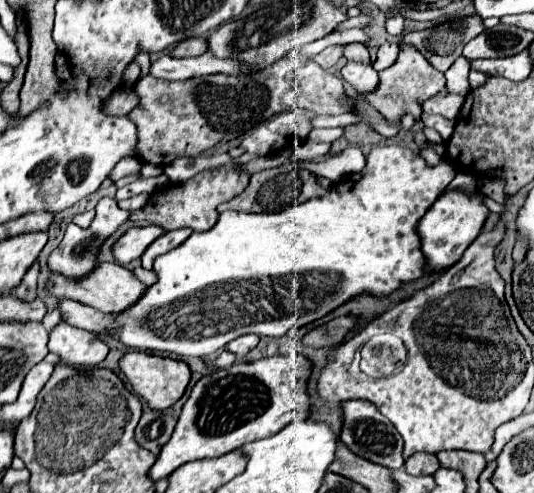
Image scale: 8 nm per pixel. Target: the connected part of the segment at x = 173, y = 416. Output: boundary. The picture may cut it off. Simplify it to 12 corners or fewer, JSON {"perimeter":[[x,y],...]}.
{"perimeter":[[145,411],[135,441],[153,455],[169,441],[177,411]]}

